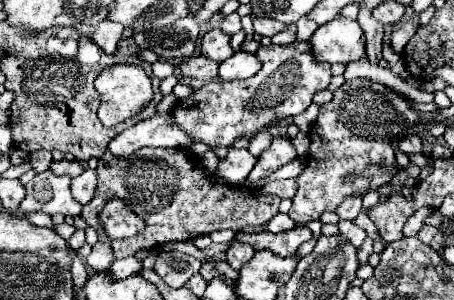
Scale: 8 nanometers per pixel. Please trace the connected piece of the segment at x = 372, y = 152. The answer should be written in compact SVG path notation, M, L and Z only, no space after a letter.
M346 80L334 92L332 102L320 106L318 120L310 130L308 164L296 178L298 190L292 198L288 216L296 222L296 226L306 226L310 220L320 220L324 212L334 212L346 198L368 192L372 182L370 176L358 178L352 184L342 184L342 176L348 172L362 172L374 164L386 170L398 168L396 148L400 144L400 136L418 124L420 116L410 98L376 80Z

